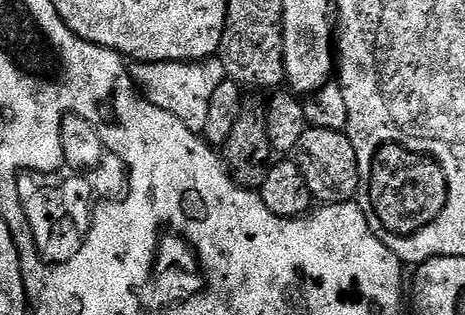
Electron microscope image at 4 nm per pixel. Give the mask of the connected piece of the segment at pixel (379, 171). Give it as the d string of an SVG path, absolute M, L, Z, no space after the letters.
M385 143L374 154L368 170L370 170L368 215L379 228L383 227L386 235L415 235L420 229L424 229L424 225L436 221L436 217L440 217L440 213L446 208L448 201L446 174L442 172L440 164L428 155L417 155L416 152L410 151L398 143Z

